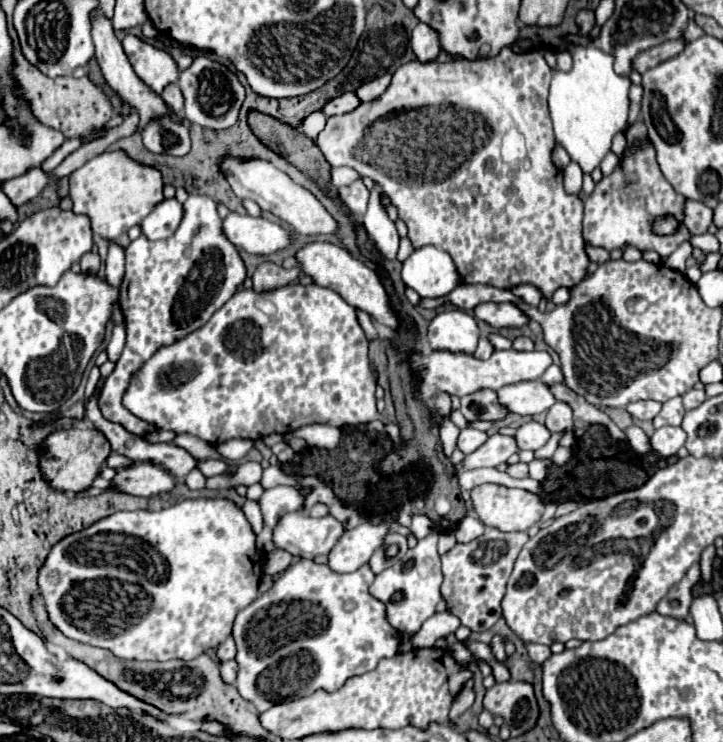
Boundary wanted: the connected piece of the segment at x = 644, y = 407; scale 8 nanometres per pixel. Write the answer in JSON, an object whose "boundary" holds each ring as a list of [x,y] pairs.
{"boundary":[[[653,400],[633,402],[627,406],[627,412],[637,420],[653,420],[661,412],[661,406],[663,406],[661,402],[653,402]]]}

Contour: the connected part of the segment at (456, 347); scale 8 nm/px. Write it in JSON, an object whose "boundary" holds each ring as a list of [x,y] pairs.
{"boundary":[[[447,308],[429,324],[429,342],[433,350],[451,350],[473,354],[479,342],[479,326],[475,318],[463,310]]]}

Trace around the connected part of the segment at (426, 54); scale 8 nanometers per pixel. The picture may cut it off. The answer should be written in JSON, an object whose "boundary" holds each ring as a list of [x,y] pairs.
{"boundary":[[[419,22],[411,34],[411,48],[417,54],[417,58],[421,62],[431,62],[439,56],[441,52],[441,40],[439,40],[439,32],[435,28],[431,28],[429,24]]]}

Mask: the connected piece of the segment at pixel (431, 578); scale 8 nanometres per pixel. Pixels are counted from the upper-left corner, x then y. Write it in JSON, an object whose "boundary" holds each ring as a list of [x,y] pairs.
{"boundary":[[[433,532],[421,538],[419,544],[411,548],[395,566],[377,574],[375,582],[371,584],[371,594],[385,604],[389,624],[403,636],[413,636],[421,628],[421,624],[435,614],[441,584],[443,584],[441,558],[437,554],[437,534]]]}

